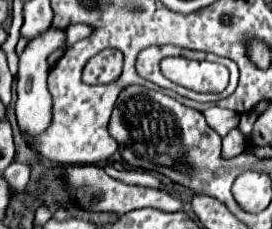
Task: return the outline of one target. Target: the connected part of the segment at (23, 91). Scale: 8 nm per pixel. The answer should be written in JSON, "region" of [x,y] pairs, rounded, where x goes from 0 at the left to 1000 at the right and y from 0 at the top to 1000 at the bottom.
{"region":[[[176,131],[140,166],[140,183],[103,183],[88,236],[74,245],[74,314],[66,314],[66,445],[59,445],[59,515],[74,576],[88,594],[147,594],[191,533],[191,419],[169,384],[169,341],[176,341],[176,271],[169,253],[199,218],[243,218],[243,140],[235,131]]]}

